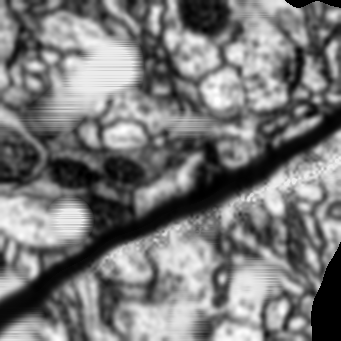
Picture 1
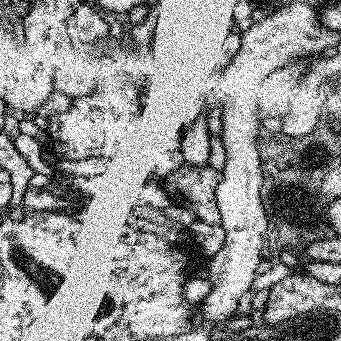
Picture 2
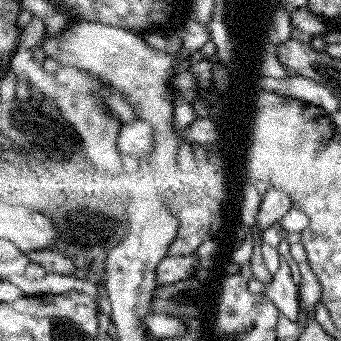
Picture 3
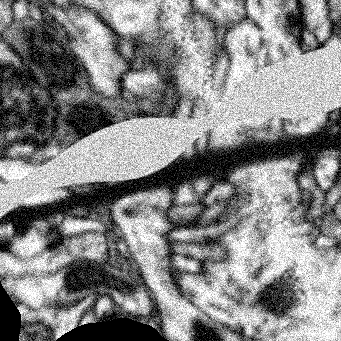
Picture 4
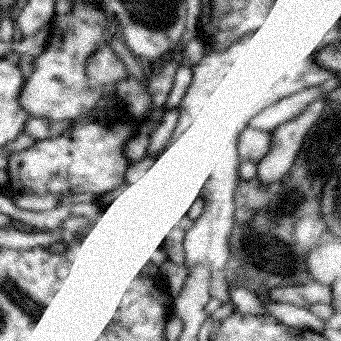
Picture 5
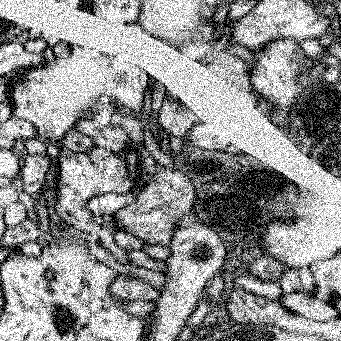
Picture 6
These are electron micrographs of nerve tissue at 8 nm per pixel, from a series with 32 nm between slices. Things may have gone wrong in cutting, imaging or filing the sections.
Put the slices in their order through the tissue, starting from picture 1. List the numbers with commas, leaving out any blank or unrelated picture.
1, 6, 4, 3, 2, 5

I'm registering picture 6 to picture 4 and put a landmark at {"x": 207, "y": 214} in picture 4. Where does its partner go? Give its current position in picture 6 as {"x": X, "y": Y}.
{"x": 138, "y": 254}

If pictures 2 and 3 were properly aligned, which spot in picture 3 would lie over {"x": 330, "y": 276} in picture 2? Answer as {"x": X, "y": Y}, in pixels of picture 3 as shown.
{"x": 54, "y": 287}

